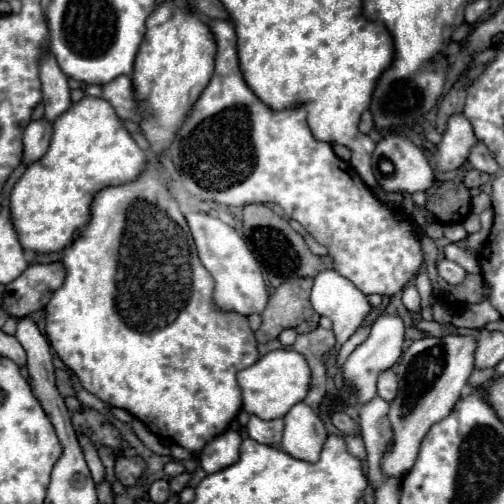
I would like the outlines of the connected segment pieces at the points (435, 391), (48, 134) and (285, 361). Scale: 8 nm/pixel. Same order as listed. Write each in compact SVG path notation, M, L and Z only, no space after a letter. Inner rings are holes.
M424 336L416 342L410 344L410 348L400 356L398 364L396 364L396 374L398 374L398 396L390 402L390 422L392 422L392 430L394 430L394 444L392 448L386 452L386 456L382 458L382 470L388 476L406 476L408 470L412 468L412 464L416 462L418 450L420 450L420 442L426 436L428 428L436 422L440 422L444 416L448 416L448 412L452 412L454 404L458 402L458 398L462 396L468 378L474 370L474 350L476 350L478 340L474 336L444 336L444 338L434 338L434 336Z
M42 120L30 122L24 130L24 152L22 152L22 162L24 164L32 164L38 162L44 152L50 146L50 138L52 138L52 124Z
M278 348L268 354L264 354L256 364L244 368L238 372L238 384L242 388L244 396L244 410L248 414L256 414L262 420L282 418L286 412L302 402L310 390L312 370L304 358L304 354L292 350L292 348Z

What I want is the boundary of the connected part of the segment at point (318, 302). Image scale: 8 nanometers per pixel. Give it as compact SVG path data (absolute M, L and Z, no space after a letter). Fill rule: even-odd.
M322 270L314 276L314 286L312 286L312 294L310 294L310 302L314 306L314 310L320 314L320 316L328 316L332 322L334 322L334 334L336 334L336 348L324 358L326 362L332 358L332 354L352 336L352 332L356 332L364 318L368 316L368 312L372 310L372 304L368 302L368 296L364 292L360 292L348 278L340 276L340 272L336 270Z

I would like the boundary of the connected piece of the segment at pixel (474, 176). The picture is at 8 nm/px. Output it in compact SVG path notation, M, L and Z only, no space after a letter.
M468 170L466 178L464 178L464 184L466 184L468 188L478 188L478 186L486 184L488 180L490 180L488 174L484 174L484 172L480 172L480 170Z

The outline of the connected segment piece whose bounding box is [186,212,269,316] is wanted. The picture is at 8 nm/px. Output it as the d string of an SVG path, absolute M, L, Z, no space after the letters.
M206 212L186 214L186 220L190 226L192 238L196 242L200 262L216 280L216 290L214 290L216 306L220 310L234 310L242 316L262 312L268 302L269 290L264 284L260 263L252 256L246 242L240 238L240 234L234 228L230 228L228 224L224 224L222 220L210 216Z

